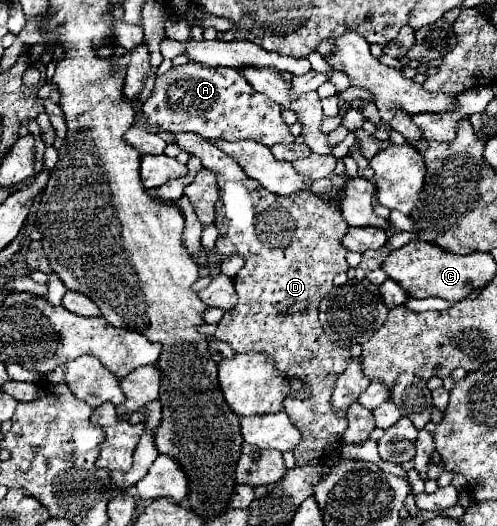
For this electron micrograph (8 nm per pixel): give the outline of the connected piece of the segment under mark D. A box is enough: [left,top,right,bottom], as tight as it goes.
[173,134,351,466]

